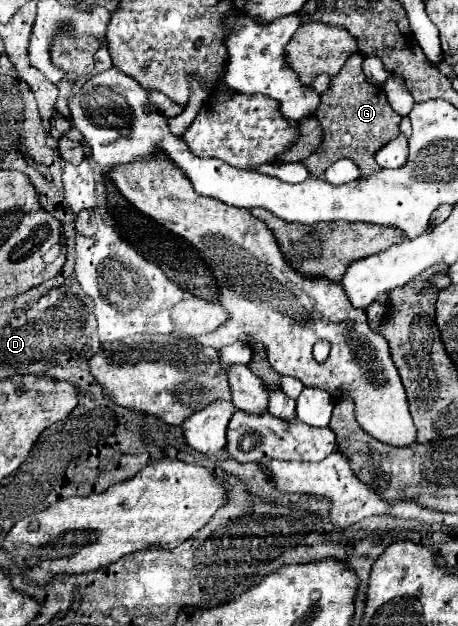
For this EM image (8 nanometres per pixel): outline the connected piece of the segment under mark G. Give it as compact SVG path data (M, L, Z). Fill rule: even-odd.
M353 54L347 60L345 68L341 68L341 72L331 80L329 90L321 96L321 104L313 114L323 126L323 142L307 160L303 160L303 164L315 178L323 176L325 170L341 158L351 158L355 164L359 164L363 176L369 176L379 168L373 154L399 134L401 116L389 106L385 90L367 82L361 62L363 54Z

